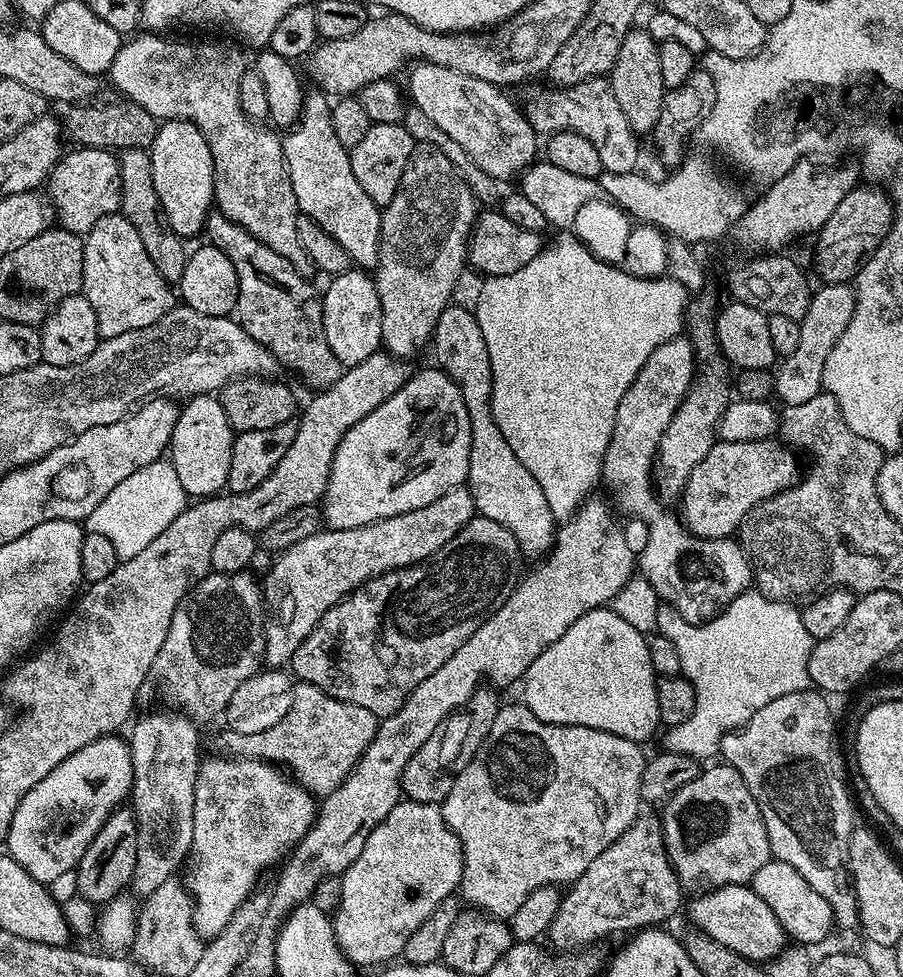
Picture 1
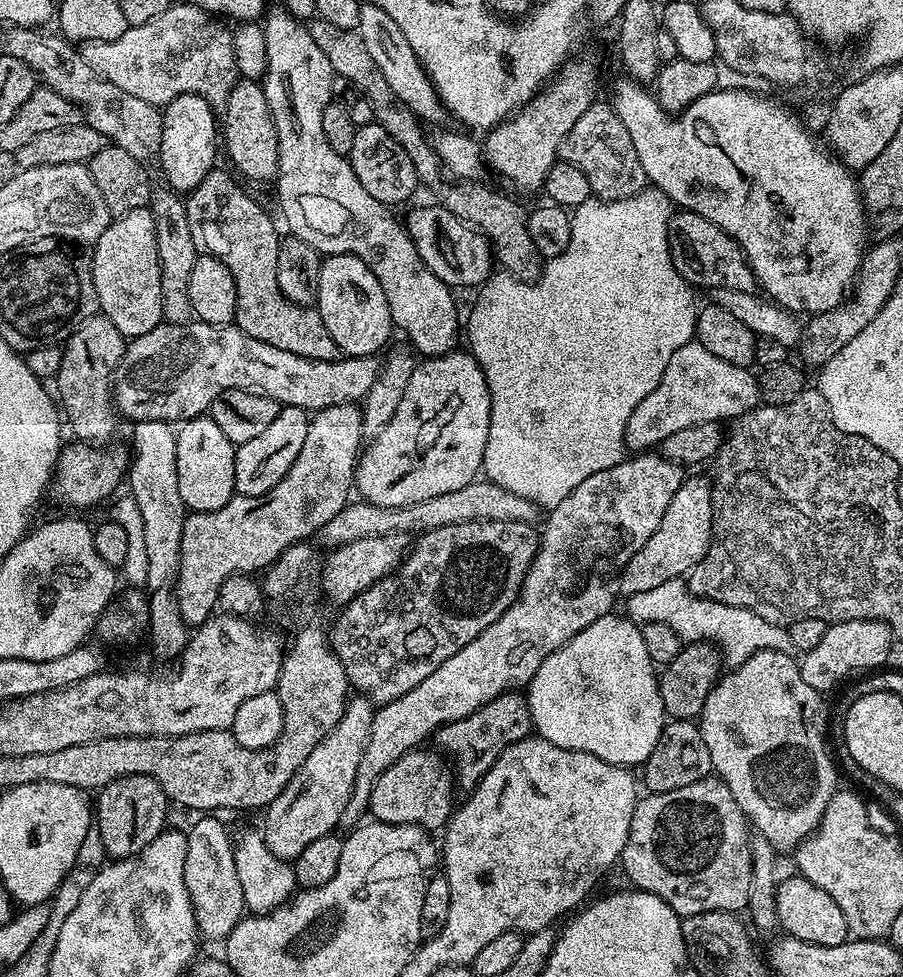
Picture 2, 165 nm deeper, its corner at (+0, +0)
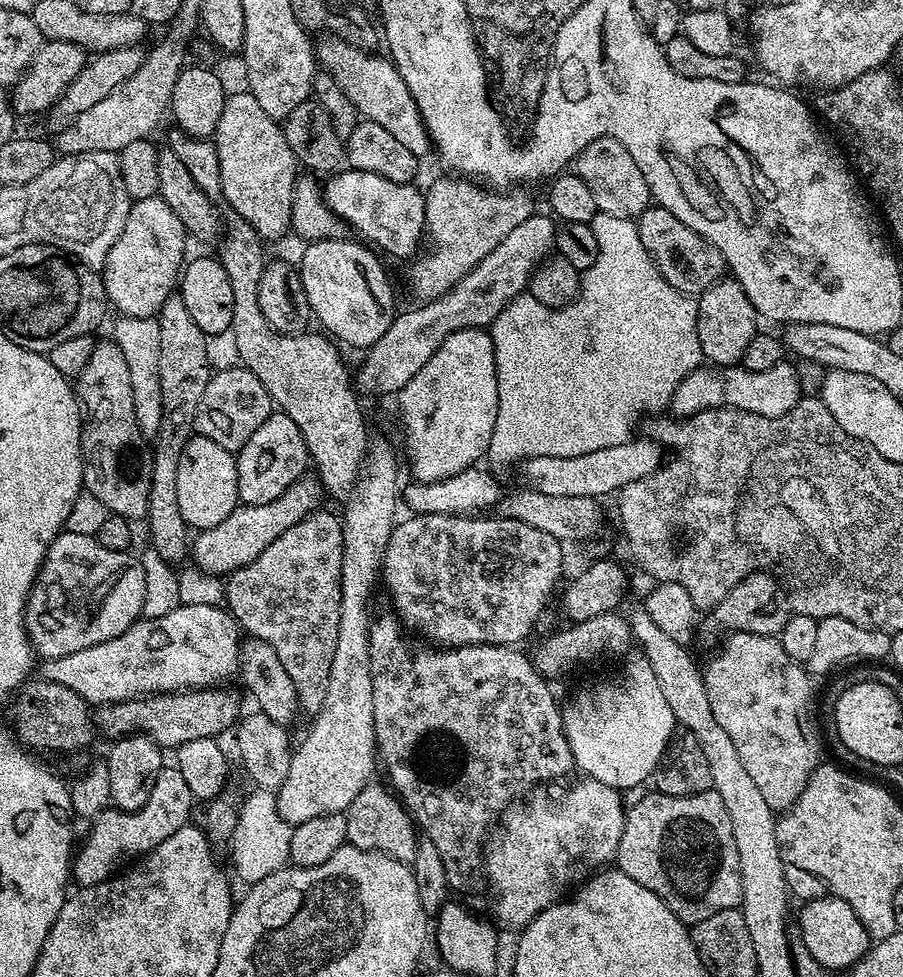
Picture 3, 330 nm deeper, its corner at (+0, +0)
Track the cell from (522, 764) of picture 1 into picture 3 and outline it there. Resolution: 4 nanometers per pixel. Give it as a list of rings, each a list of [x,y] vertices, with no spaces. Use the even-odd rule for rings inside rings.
[[[579,778],[565,788],[556,782],[537,786],[527,797],[525,808],[503,813],[504,829],[496,840],[489,839],[482,853],[482,872],[488,876],[492,887],[492,900],[496,903],[496,916],[508,928],[523,929],[539,912],[567,897],[577,886],[596,875],[616,859],[618,842],[622,842],[622,830],[626,804],[621,793],[597,780]]]

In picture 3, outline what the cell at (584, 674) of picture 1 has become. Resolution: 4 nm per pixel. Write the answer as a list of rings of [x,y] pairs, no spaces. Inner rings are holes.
[[[643,654],[631,656],[627,657],[628,684],[596,684],[593,688],[584,688],[562,708],[564,733],[575,767],[581,768],[587,779],[617,790],[640,788],[643,780],[655,773],[664,747],[677,727],[658,686],[658,678],[654,678],[654,670],[650,670],[650,662],[646,662]]]

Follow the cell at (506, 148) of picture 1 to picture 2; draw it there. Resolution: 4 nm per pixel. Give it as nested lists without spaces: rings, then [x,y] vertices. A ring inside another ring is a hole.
[[[371,2],[361,3],[357,32],[365,43],[370,58],[377,63],[378,70],[385,75],[390,90],[397,94],[399,100],[421,121],[429,120],[430,123],[436,124],[432,126],[443,125],[440,123],[443,122],[444,116],[446,117],[446,109],[440,100],[440,95],[436,93],[432,80],[418,62],[414,50],[410,50],[410,42],[407,41],[405,34],[395,25],[394,18]]]

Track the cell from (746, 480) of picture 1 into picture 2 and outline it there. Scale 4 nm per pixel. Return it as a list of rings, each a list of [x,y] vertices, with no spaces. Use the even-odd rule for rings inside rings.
[[[689,475],[682,482],[678,494],[674,494],[674,498],[670,498],[670,506],[666,506],[666,514],[662,514],[662,522],[658,522],[658,530],[654,530],[654,534],[650,534],[646,546],[642,546],[642,550],[638,550],[634,554],[634,558],[630,558],[628,565],[620,569],[618,573],[618,579],[620,579],[619,595],[621,592],[622,597],[629,598],[638,594],[639,591],[651,590],[654,586],[661,585],[662,582],[687,577],[692,567],[698,562],[702,562],[702,558],[708,553],[708,547],[712,541],[713,523],[712,484],[709,477],[707,480],[704,476]]]

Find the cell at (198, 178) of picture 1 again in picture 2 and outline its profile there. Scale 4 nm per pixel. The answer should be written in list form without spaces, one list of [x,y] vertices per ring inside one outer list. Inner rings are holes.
[[[182,94],[163,105],[162,111],[162,146],[158,163],[168,179],[167,187],[177,194],[187,194],[194,191],[217,163],[218,116],[206,98],[198,94]]]

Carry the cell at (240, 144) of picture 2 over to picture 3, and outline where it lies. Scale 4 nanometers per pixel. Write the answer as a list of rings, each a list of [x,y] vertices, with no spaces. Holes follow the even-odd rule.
[[[247,90],[225,95],[222,106],[222,118],[218,118],[214,143],[218,150],[218,170],[222,178],[220,196],[229,205],[231,211],[238,213],[260,235],[261,240],[271,242],[289,235],[292,226],[292,207],[294,206],[294,190],[298,179],[298,165],[294,150],[286,142],[283,127],[262,110],[258,98]]]

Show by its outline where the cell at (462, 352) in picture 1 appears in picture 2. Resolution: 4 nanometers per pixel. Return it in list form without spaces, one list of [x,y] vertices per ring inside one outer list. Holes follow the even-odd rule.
[[[272,6],[267,9],[266,15],[262,20],[262,27],[266,34],[266,70],[262,77],[264,85],[264,93],[266,94],[266,102],[270,106],[270,114],[274,118],[274,130],[278,134],[278,170],[276,171],[276,178],[274,187],[276,187],[276,196],[280,199],[280,212],[284,215],[284,220],[288,223],[287,231],[293,236],[302,238],[302,242],[306,242],[310,246],[314,246],[316,251],[323,254],[325,257],[330,256],[356,256],[362,262],[366,262],[368,269],[374,274],[374,278],[378,278],[378,286],[382,286],[382,294],[386,294],[386,302],[390,306],[390,314],[392,315],[392,323],[397,329],[400,328],[408,335],[407,343],[421,357],[431,358],[433,356],[444,356],[447,352],[453,351],[457,347],[456,339],[461,339],[462,336],[462,316],[456,313],[456,300],[453,289],[448,285],[443,284],[438,277],[432,273],[429,268],[422,262],[422,258],[418,254],[418,250],[414,246],[414,242],[408,237],[407,227],[403,223],[400,224],[392,217],[393,209],[387,204],[378,202],[378,198],[370,198],[370,194],[364,187],[362,182],[358,182],[358,174],[354,174],[352,163],[347,156],[338,154],[338,150],[333,150],[330,147],[330,142],[326,142],[326,134],[322,134],[322,110],[326,110],[326,106],[333,103],[334,97],[332,95],[332,77],[334,75],[332,67],[330,66],[330,58],[326,58],[326,54],[322,54],[318,42],[314,42],[314,38],[308,33],[307,27],[301,21],[295,20],[290,13],[279,6]]]

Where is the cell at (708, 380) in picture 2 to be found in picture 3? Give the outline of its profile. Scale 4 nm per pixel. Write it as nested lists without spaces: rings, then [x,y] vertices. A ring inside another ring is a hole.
[[[788,362],[765,372],[748,372],[742,366],[701,366],[682,378],[672,395],[670,412],[673,417],[687,418],[711,408],[737,408],[766,418],[778,418],[801,399],[800,379],[795,367]]]

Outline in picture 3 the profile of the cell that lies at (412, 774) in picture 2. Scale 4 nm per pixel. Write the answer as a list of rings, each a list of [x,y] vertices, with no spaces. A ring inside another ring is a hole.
[[[373,782],[364,787],[362,794],[358,794],[354,802],[350,802],[346,813],[347,843],[362,850],[381,852],[400,860],[403,864],[411,865],[416,856],[417,825],[403,803],[387,787],[385,788],[379,782]]]

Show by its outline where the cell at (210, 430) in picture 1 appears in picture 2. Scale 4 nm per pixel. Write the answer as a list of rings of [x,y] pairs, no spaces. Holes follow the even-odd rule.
[[[208,414],[183,421],[176,434],[176,445],[178,494],[182,494],[185,509],[189,513],[222,510],[222,506],[226,506],[226,502],[230,502],[236,492],[234,458],[237,445],[232,444],[226,434],[222,434],[218,422],[214,422]]]

